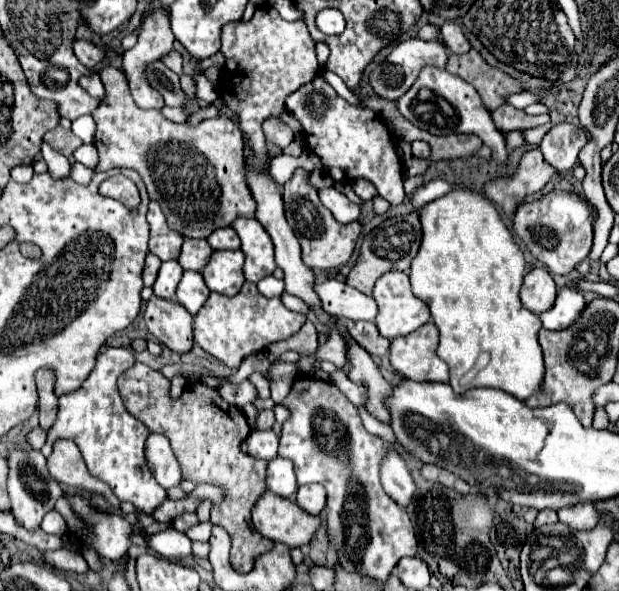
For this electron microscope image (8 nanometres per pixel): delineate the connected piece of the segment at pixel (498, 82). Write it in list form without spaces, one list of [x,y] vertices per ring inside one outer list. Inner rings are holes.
[[[470,49],[464,55],[450,53],[446,71],[468,81],[478,91],[478,95],[482,97],[482,103],[488,111],[498,109],[504,103],[506,95],[522,91],[520,81],[490,67],[476,49]]]

